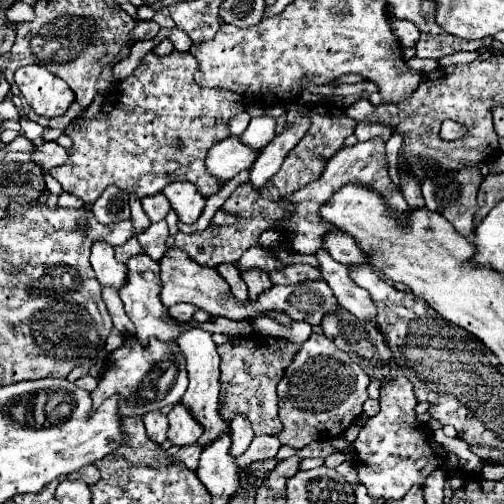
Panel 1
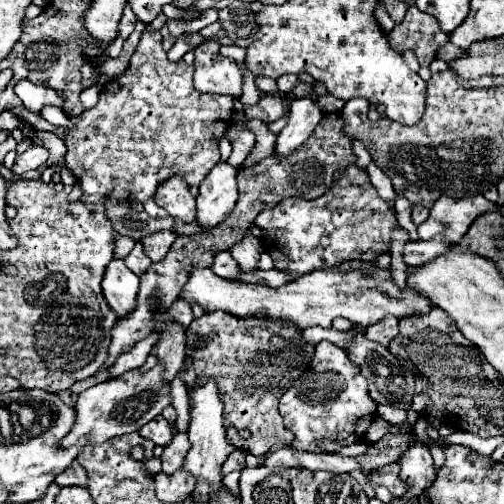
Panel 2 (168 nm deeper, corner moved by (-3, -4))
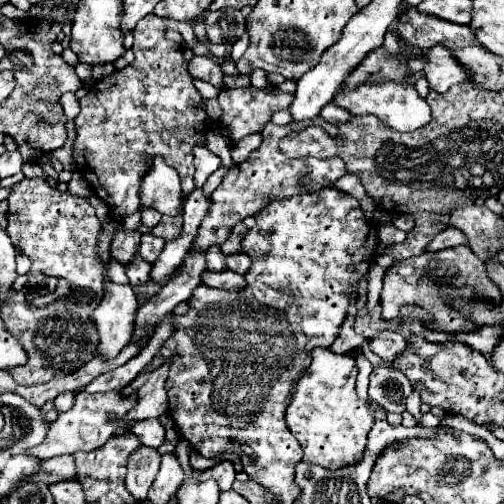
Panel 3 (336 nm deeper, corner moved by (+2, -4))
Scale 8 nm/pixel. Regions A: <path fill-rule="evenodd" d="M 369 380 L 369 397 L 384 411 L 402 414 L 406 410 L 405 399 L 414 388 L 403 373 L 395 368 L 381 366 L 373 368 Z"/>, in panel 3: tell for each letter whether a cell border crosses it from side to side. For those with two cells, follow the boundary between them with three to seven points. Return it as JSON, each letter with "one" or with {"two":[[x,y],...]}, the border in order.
{"A":"one"}

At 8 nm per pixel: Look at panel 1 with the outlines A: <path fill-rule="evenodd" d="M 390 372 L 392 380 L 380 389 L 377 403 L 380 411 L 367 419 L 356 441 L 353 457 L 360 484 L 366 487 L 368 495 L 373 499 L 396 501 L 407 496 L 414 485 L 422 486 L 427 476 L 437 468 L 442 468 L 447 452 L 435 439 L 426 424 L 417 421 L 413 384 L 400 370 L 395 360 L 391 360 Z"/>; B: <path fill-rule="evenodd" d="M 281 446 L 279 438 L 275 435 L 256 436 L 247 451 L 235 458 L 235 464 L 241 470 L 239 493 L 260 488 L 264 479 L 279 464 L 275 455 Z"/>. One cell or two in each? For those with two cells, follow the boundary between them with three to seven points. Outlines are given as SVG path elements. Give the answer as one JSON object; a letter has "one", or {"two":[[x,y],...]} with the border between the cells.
{"A":"one","B":{"two":[[275,457],[255,461],[241,470]]}}

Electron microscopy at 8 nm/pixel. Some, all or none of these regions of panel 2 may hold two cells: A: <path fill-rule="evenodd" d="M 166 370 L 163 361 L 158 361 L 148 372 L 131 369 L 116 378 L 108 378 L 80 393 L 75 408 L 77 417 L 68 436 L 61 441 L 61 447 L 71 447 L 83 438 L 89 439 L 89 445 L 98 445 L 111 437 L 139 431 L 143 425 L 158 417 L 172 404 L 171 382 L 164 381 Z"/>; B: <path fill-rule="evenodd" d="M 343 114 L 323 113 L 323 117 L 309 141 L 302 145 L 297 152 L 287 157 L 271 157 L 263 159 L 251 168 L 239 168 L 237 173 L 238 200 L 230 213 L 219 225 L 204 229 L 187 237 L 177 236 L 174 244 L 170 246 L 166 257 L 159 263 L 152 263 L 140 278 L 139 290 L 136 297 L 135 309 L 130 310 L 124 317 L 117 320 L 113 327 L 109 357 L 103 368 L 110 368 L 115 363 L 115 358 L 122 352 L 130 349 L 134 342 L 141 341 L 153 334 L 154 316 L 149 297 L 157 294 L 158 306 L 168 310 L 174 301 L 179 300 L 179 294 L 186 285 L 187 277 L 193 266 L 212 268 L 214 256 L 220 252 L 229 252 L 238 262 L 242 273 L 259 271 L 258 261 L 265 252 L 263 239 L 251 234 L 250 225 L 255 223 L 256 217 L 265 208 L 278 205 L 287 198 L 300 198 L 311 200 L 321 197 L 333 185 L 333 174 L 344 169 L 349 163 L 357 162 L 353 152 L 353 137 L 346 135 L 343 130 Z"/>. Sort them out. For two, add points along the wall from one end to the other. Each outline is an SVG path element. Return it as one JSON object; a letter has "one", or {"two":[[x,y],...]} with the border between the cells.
{"A":"one","B":{"two":[[251,234],[235,244],[229,251]]}}

